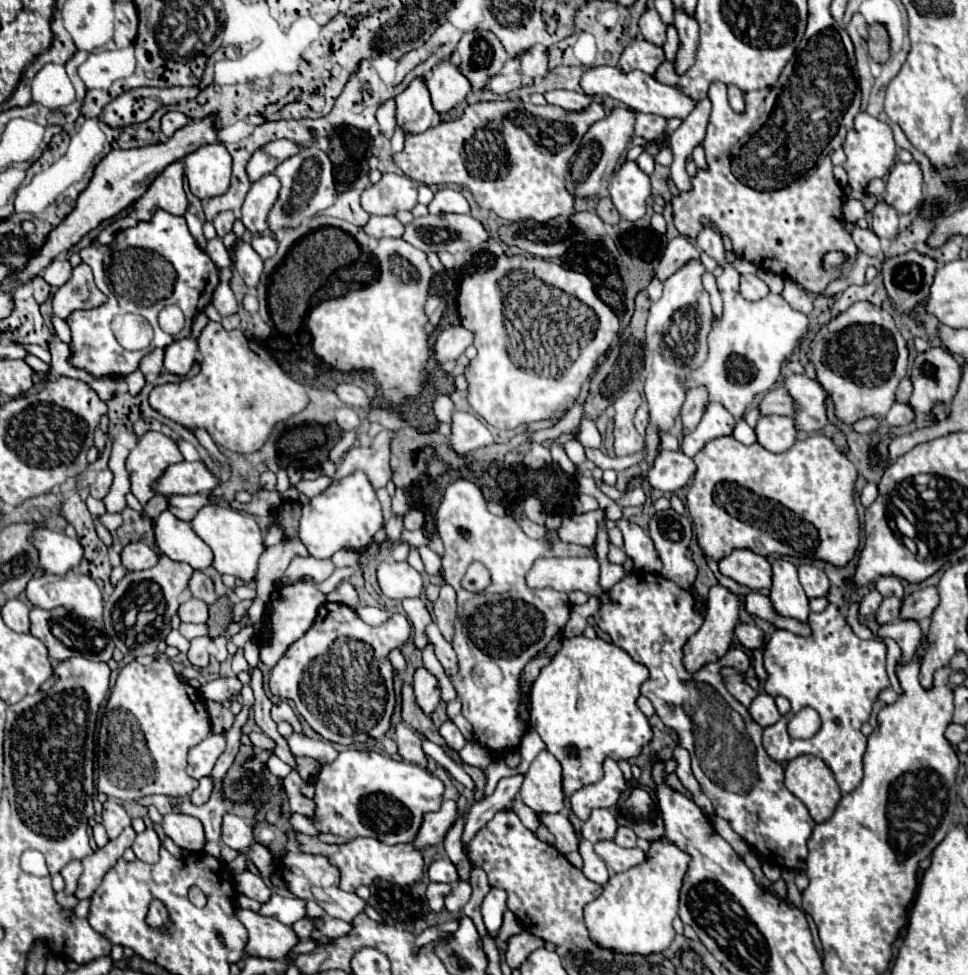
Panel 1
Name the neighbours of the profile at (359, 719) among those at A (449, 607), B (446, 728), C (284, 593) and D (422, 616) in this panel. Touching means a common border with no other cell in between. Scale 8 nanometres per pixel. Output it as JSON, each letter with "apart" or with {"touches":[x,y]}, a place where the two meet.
{"A":"apart","B":"apart","C":{"touches":[300,637]},"D":{"touches":[409,624]}}

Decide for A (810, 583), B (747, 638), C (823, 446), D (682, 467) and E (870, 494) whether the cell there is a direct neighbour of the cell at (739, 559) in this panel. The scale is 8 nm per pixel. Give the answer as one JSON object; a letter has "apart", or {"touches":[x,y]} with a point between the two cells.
{"A":"apart","B":"apart","C":{"touches":[746,549]},"D":"apart","E":"apart"}

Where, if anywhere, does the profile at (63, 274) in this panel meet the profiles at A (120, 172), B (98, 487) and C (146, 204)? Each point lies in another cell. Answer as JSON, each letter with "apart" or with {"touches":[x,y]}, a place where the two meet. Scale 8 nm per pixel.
{"A":{"touches":[46,266]},"B":"apart","C":"apart"}

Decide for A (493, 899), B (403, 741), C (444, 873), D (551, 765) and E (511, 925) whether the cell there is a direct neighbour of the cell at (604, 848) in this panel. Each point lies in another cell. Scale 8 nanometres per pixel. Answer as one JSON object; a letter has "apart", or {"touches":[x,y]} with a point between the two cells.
{"A":"apart","B":"apart","C":"apart","D":"apart","E":"apart"}

